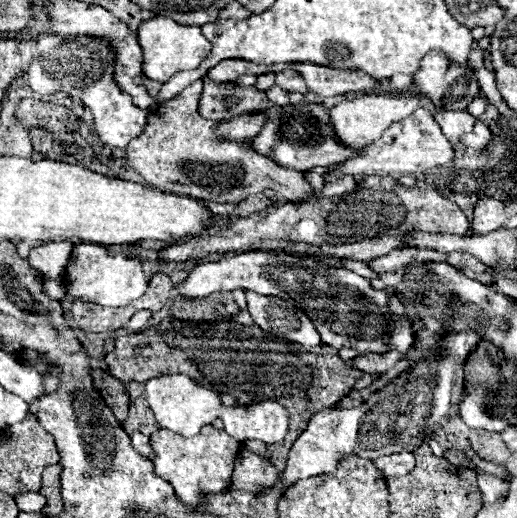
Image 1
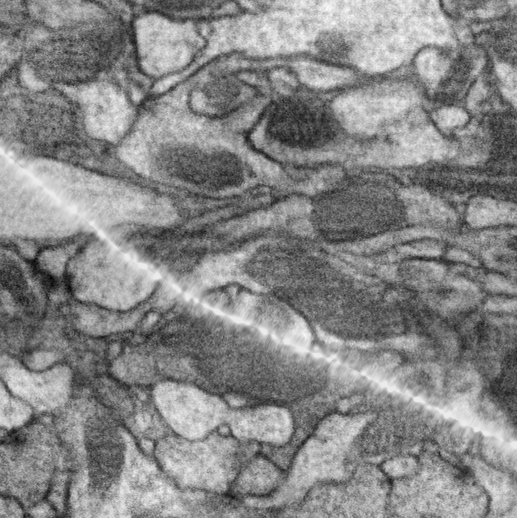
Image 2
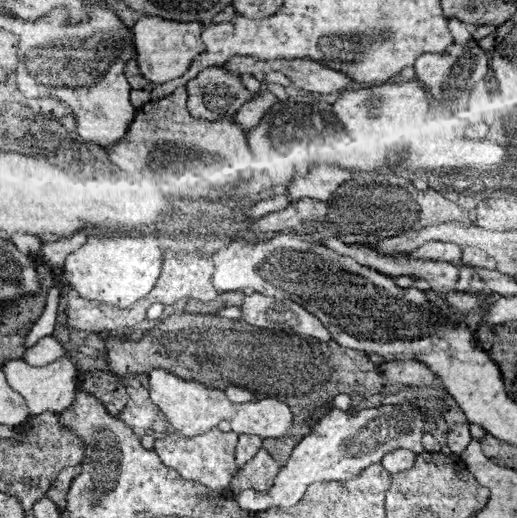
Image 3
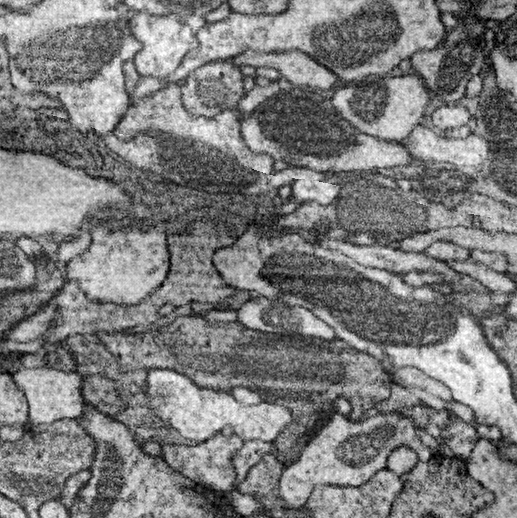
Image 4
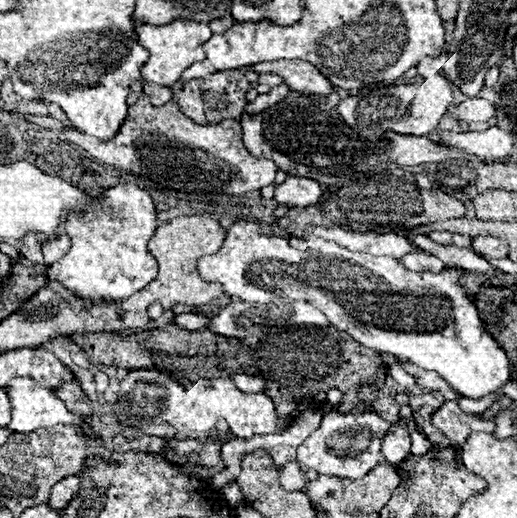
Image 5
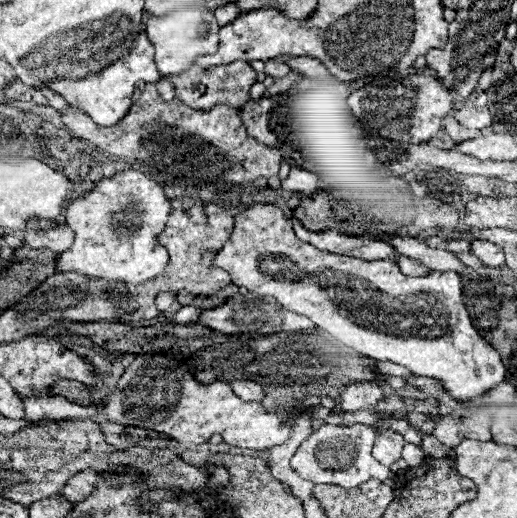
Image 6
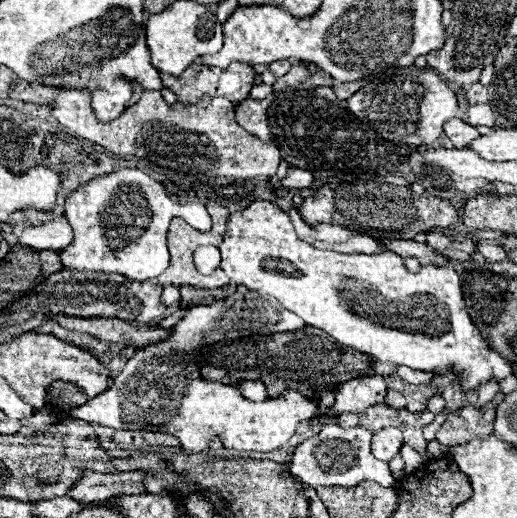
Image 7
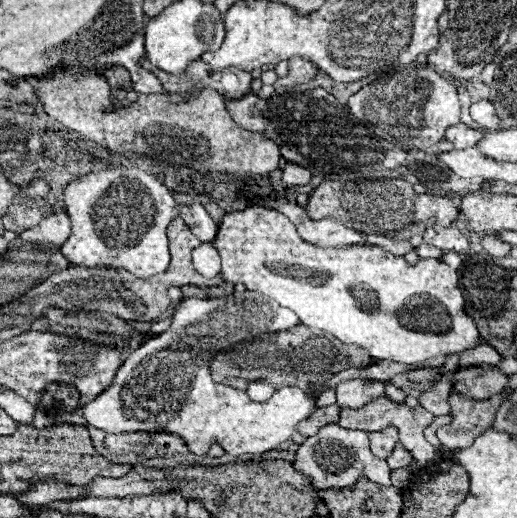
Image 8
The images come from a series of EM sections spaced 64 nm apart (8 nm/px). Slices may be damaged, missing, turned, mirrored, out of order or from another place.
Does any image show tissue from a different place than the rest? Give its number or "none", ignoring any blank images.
none

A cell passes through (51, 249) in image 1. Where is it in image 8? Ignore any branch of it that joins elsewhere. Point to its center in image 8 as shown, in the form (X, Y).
(56, 231)

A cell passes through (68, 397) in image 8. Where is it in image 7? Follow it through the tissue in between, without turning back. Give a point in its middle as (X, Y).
(68, 395)

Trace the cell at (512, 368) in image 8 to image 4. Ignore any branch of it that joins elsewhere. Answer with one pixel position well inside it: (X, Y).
(371, 310)

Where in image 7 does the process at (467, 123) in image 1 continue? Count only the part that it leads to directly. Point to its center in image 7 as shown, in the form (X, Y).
(481, 115)

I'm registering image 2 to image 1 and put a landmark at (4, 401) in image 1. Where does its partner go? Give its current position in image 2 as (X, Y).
(10, 405)

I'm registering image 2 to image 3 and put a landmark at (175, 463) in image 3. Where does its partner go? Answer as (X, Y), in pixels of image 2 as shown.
(174, 468)

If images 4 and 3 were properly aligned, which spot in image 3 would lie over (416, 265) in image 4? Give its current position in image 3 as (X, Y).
(412, 262)

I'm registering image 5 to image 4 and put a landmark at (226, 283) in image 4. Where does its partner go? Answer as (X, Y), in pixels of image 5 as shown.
(208, 289)

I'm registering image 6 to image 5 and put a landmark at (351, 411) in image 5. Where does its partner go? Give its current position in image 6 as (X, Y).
(344, 419)

